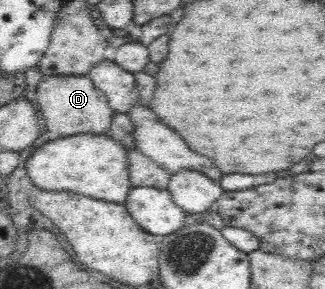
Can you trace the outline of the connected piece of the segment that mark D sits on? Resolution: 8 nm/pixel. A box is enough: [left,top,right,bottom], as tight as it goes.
[36,76,115,139]

